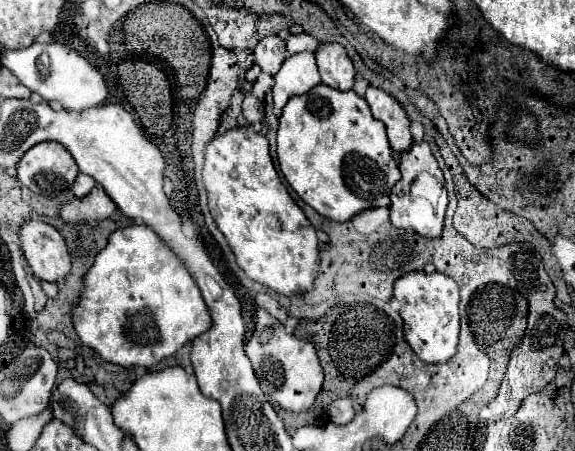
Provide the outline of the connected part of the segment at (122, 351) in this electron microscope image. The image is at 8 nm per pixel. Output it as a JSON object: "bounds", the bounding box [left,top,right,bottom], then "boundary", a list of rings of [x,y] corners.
{"bounds":[71,226,211,366],"boundary":[[[149,226],[119,228],[83,276],[79,302],[71,312],[79,338],[101,338],[107,362],[145,366],[171,356],[211,326],[201,292],[181,260]]]}

